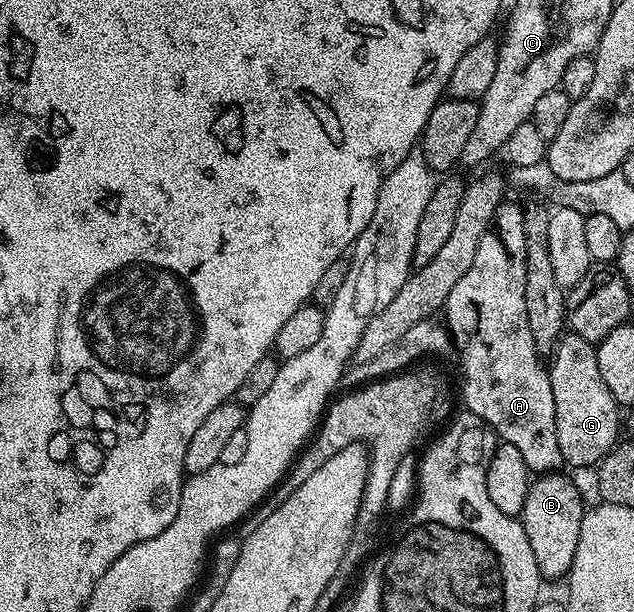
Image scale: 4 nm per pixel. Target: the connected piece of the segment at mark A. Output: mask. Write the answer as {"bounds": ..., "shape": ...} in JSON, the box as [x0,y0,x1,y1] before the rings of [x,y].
{"bounds":[443,199,563,475],"shape":[[[506,199],[497,208],[497,213],[494,215],[492,223],[489,224],[489,229],[483,235],[483,239],[479,239],[479,247],[475,250],[475,259],[471,263],[471,268],[467,271],[467,275],[463,275],[463,279],[459,279],[459,283],[455,283],[455,288],[451,290],[451,295],[447,295],[443,317],[449,326],[450,332],[453,334],[454,343],[459,350],[459,358],[461,357],[461,377],[465,380],[461,385],[461,397],[465,400],[464,408],[468,412],[479,415],[479,419],[483,419],[483,423],[488,425],[501,441],[511,443],[511,447],[517,448],[523,455],[523,463],[527,463],[527,467],[534,474],[540,475],[560,470],[563,462],[561,460],[561,452],[559,451],[559,435],[555,435],[555,395],[551,391],[549,370],[545,363],[541,363],[543,359],[537,352],[535,339],[531,339],[531,323],[527,323],[527,299],[525,298],[526,275],[525,214],[520,204],[517,206],[512,199]]]}

